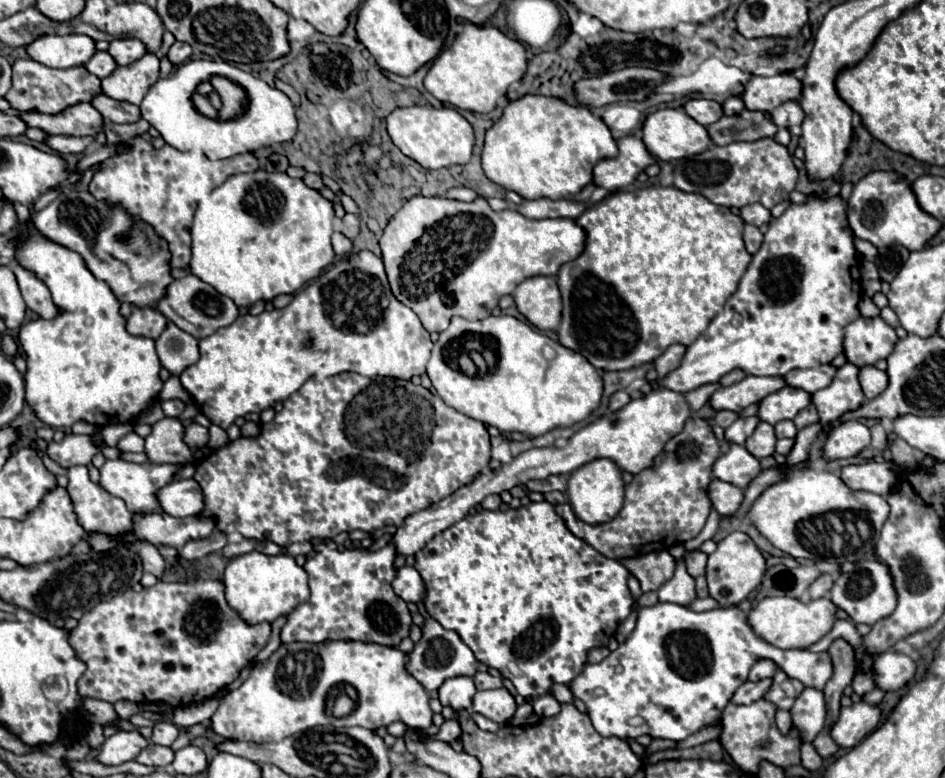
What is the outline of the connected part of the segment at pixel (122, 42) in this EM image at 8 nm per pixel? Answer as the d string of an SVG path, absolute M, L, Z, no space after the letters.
M114 38L108 46L108 54L116 60L116 64L124 66L124 64L130 64L134 60L138 60L140 56L146 54L144 50L144 44L136 38Z

